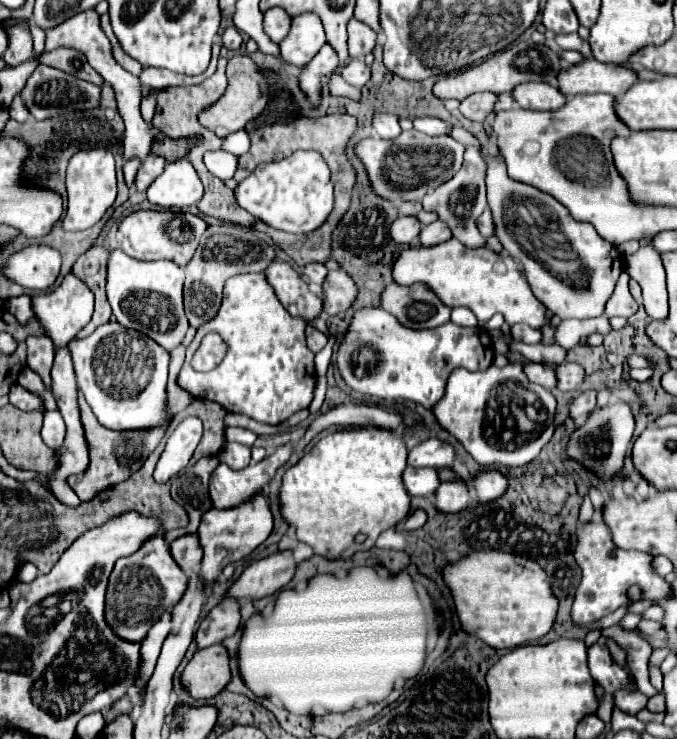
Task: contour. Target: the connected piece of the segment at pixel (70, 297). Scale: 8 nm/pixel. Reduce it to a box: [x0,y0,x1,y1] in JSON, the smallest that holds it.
[32,272,94,348]

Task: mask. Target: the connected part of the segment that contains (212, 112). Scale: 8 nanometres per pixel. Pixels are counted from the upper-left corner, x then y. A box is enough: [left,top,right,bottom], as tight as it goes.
[198,56,268,138]

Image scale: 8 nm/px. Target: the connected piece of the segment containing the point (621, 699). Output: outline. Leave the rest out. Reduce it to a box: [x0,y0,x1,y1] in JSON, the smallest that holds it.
[614,688,648,714]

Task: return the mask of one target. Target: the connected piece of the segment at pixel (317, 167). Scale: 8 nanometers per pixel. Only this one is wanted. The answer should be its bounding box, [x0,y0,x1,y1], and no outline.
[234,152,334,234]

